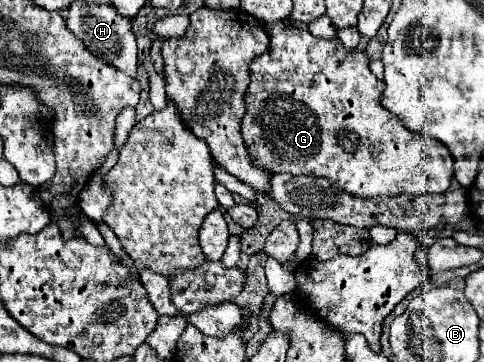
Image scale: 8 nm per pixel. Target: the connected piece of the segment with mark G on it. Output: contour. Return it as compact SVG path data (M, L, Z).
M279 20L273 24L265 24L265 30L269 34L269 48L265 54L257 56L251 64L249 64L249 72L251 72L251 84L247 88L247 96L245 96L245 118L243 118L243 126L241 126L241 134L243 140L247 144L247 150L251 154L253 164L257 164L259 168L265 168L271 174L277 172L287 172L293 176L299 174L311 174L311 176L325 176L331 182L335 182L337 186L341 186L345 192L359 196L359 198L377 198L377 196L399 196L399 194L441 194L451 186L451 176L453 176L453 158L449 154L447 148L443 148L441 142L437 140L429 140L425 136L417 136L415 132L411 132L409 128L403 126L401 120L397 120L393 114L389 114L379 100L379 94L383 92L383 82L379 78L375 78L369 70L369 58L365 52L355 50L347 50L343 48L343 44L339 40L323 40L323 38L315 38L311 36L307 30L301 28L285 28L285 24L281 24Z

